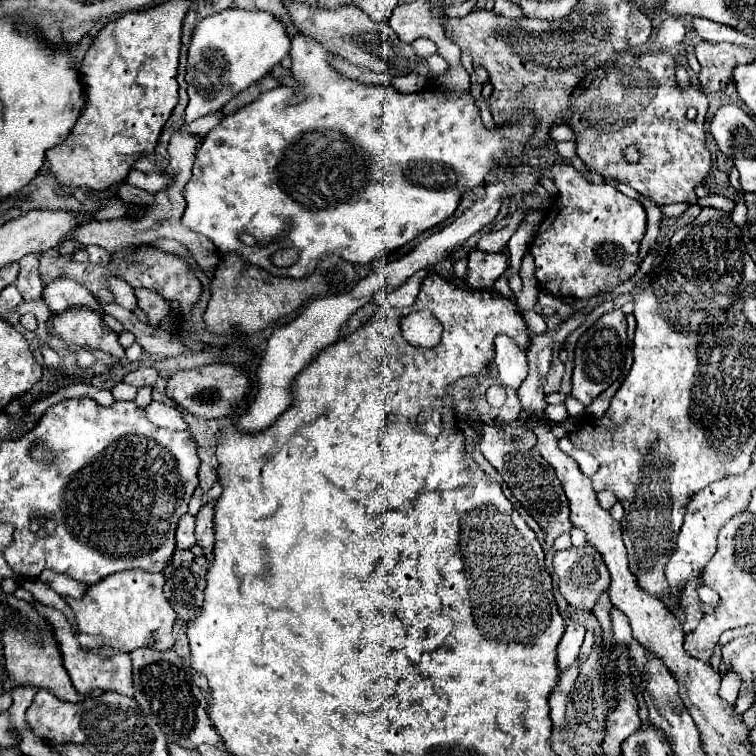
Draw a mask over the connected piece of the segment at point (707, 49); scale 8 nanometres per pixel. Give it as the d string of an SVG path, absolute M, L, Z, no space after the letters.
M698 42L696 44L696 58L702 66L698 80L704 92L718 92L724 90L726 84L732 80L732 70L738 64L752 62L754 56L748 48L736 44L712 44L712 42Z

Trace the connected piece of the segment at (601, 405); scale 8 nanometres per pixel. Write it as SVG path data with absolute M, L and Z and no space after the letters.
M618 382L612 384L606 392L602 392L602 396L598 396L598 400L594 400L594 404L590 404L590 406L586 408L586 414L600 418L600 416L608 410L608 406L610 406L610 398L616 394L616 390L618 390Z

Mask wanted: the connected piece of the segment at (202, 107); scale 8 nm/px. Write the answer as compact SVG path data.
M230 8L198 22L188 50L186 82L190 102L186 106L184 122L190 124L202 116L222 110L236 94L256 84L262 76L268 76L288 50L290 38L286 36L286 28L268 12Z

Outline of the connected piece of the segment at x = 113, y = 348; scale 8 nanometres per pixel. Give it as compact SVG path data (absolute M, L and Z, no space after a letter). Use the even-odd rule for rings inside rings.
M72 306L62 314L48 318L50 334L60 336L68 344L76 344L88 350L102 350L116 358L124 358L124 348L118 342L118 334L106 328L100 312L86 306Z

